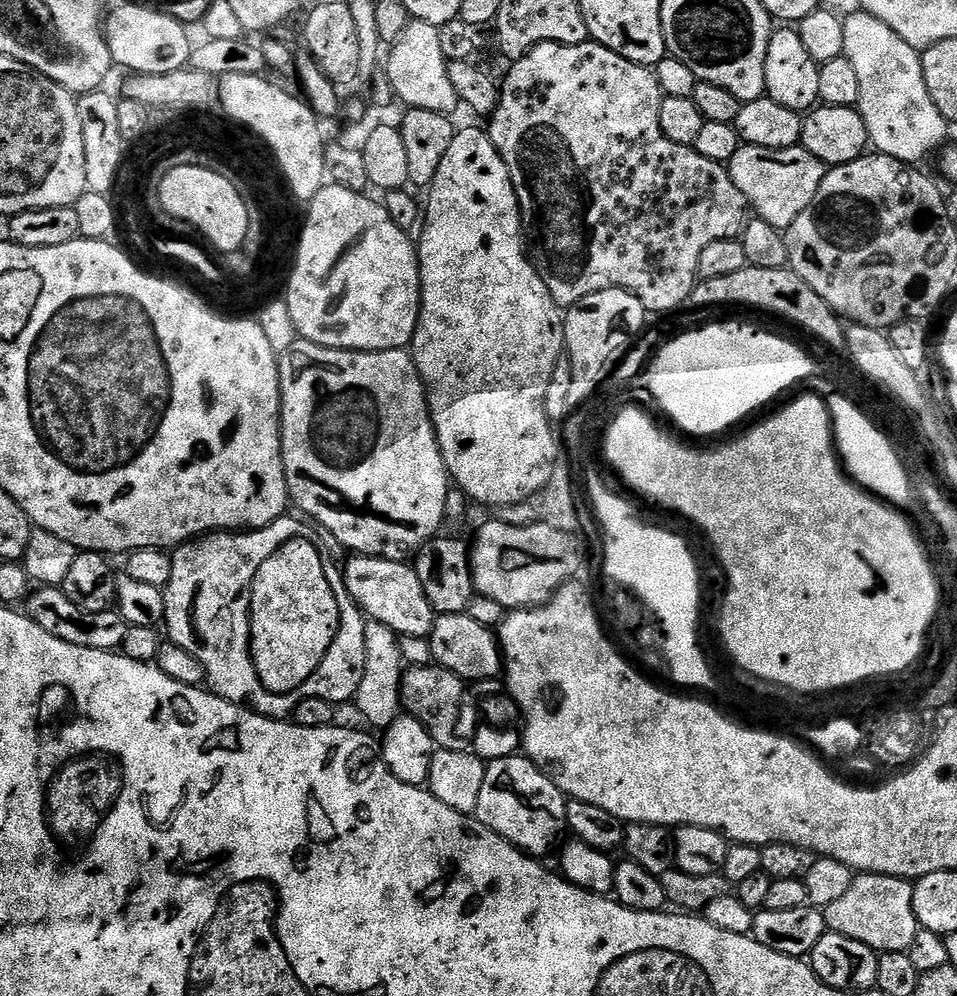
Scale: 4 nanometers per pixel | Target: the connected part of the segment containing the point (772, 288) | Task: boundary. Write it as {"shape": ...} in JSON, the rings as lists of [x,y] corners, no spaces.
{"shape":[[[751,266],[738,270],[738,274],[726,274],[726,278],[710,278],[700,280],[692,292],[691,303],[700,308],[708,308],[711,304],[745,304],[748,308],[761,308],[764,312],[773,312],[800,328],[805,328],[812,336],[821,340],[825,349],[830,346],[844,348],[846,324],[836,311],[827,304],[818,293],[791,267],[778,270],[762,270]]]}

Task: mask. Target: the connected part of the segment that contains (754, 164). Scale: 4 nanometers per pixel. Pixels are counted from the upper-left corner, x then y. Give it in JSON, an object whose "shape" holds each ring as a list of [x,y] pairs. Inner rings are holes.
{"shape":[[[741,143],[726,167],[734,186],[738,186],[748,199],[751,211],[781,230],[789,228],[794,218],[814,202],[814,194],[818,194],[818,186],[822,186],[826,171],[826,165],[802,146],[770,150],[766,146],[746,143]]]}

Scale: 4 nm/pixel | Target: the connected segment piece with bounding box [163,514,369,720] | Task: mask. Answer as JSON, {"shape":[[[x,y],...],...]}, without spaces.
{"shape":[[[285,514],[265,528],[216,530],[179,545],[171,553],[170,582],[163,589],[163,627],[167,639],[194,654],[194,658],[202,664],[207,687],[214,695],[232,704],[247,706],[260,716],[269,716],[271,720],[291,717],[300,699],[322,698],[333,706],[341,706],[347,700],[348,703],[355,701],[358,686],[362,686],[362,674],[366,672],[366,626],[369,621],[354,602],[350,590],[346,590],[341,561],[330,554],[326,542],[315,543],[321,555],[323,573],[330,582],[341,615],[329,652],[299,691],[272,693],[262,686],[255,672],[251,656],[251,584],[262,562],[284,543],[291,539],[314,541],[312,524],[300,520]]]}

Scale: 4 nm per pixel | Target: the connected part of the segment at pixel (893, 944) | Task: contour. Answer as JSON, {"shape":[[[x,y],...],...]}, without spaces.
{"shape":[[[873,872],[857,875],[850,890],[822,911],[827,931],[846,934],[846,938],[854,938],[870,946],[877,954],[907,952],[918,930],[912,884],[901,876],[879,876]]]}

